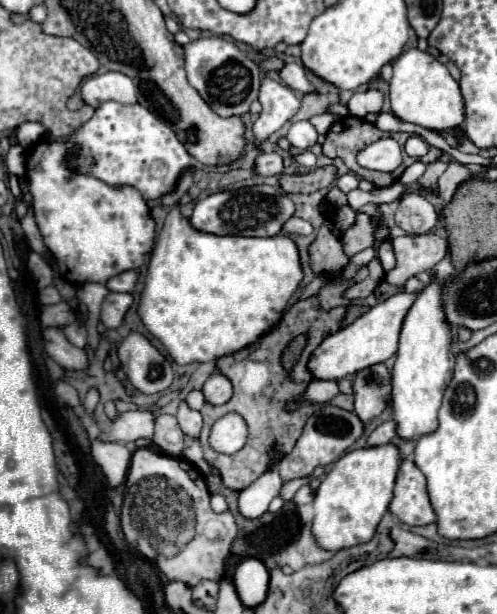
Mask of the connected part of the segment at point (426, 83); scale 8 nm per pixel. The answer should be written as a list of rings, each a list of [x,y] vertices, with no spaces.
[[[410,48],[392,62],[390,78],[390,104],[392,112],[410,124],[428,130],[448,130],[464,122],[464,102],[458,82],[452,78],[448,68],[428,52]]]

